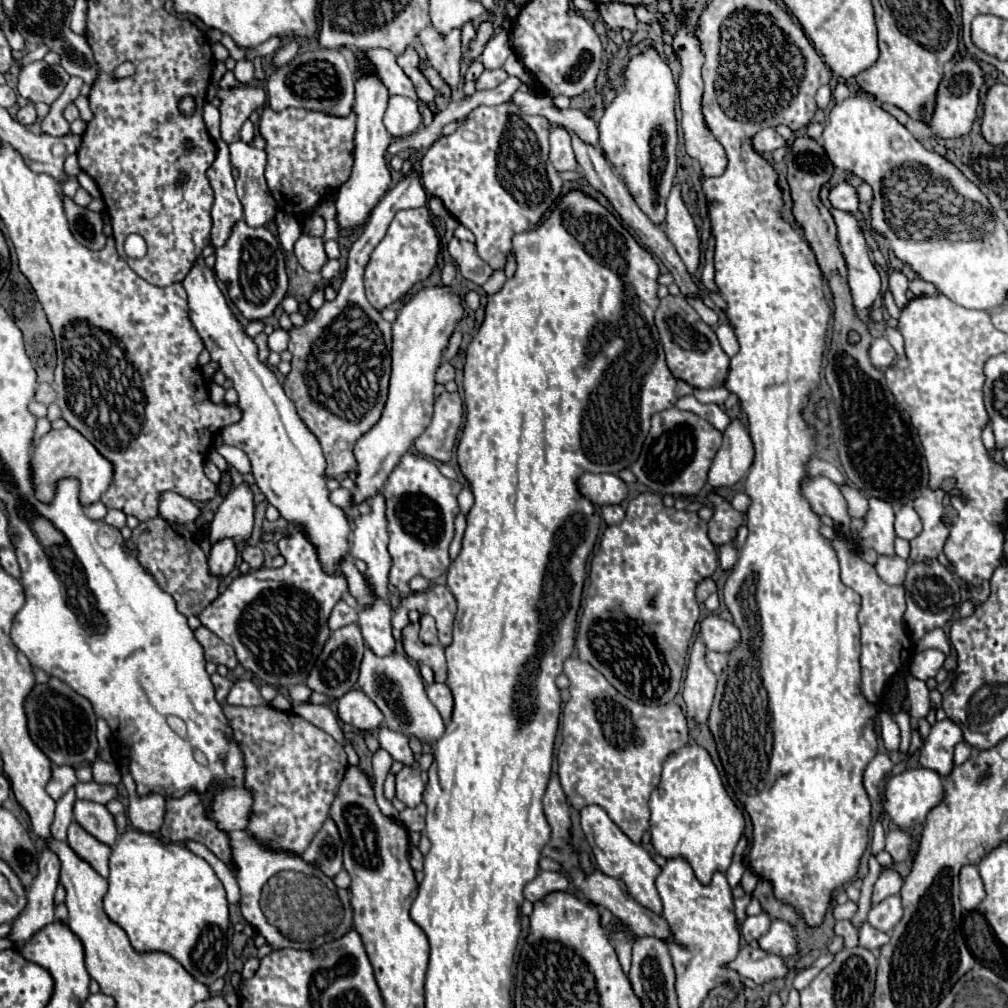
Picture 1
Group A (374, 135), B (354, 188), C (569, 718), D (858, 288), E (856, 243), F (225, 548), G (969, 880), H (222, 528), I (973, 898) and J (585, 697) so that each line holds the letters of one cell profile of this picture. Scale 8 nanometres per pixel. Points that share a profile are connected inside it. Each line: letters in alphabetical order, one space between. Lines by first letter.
A B
C J
D E
F
G I
H

